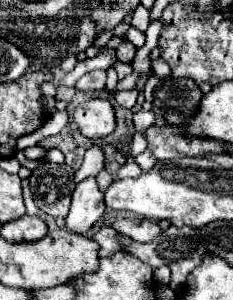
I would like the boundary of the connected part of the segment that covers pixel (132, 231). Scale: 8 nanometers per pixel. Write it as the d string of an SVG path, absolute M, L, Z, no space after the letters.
M117 219L113 223L113 227L123 233L125 237L131 237L133 241L139 241L139 243L149 243L153 241L159 233L161 233L161 227L157 221L135 221L135 219Z

